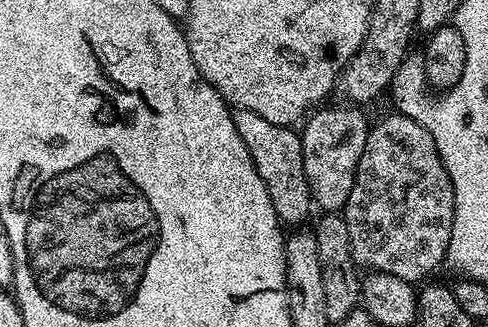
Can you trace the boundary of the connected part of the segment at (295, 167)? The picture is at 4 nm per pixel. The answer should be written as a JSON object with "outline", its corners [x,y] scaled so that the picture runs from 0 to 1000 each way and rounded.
{"outline":[[[498,327],[486,330],[477,355],[484,407],[492,407],[492,431],[500,431],[525,505],[525,529],[533,529],[549,578],[549,602],[557,602],[557,639],[566,639],[572,673],[586,688],[625,685],[619,679],[633,664],[635,645],[639,648],[639,612],[631,578],[631,541],[623,541],[617,410],[600,385],[557,382],[557,370],[541,370],[533,346],[516,346]]]}

